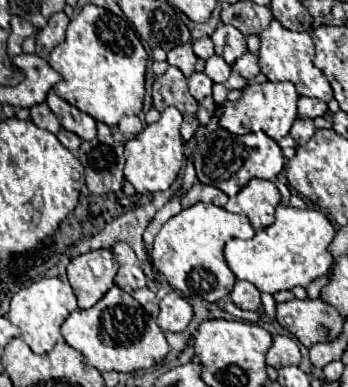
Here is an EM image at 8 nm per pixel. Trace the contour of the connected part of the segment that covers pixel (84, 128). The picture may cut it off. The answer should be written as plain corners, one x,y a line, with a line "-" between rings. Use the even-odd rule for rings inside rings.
52,90
48,92
46,104
56,114
56,118
62,124
62,128
66,128
68,132
78,134
82,140
92,140
96,136
96,120
92,116
80,112
76,106
68,104
66,100
58,98

